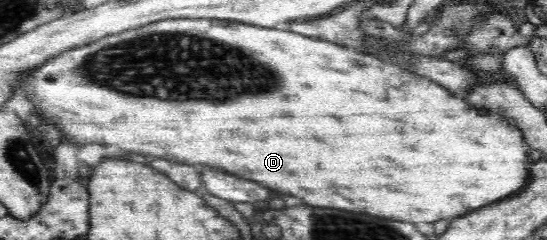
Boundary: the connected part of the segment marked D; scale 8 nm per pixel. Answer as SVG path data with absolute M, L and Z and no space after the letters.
M180 18L175 19L175 22L157 21L136 29L125 30L124 33L103 37L100 41L89 42L81 48L61 53L35 69L31 76L19 82L17 88L21 88L25 100L31 106L37 106L37 110L45 110L45 114L49 114L49 124L57 120L55 126L61 128L61 134L71 144L119 146L129 152L151 154L179 164L187 162L187 164L217 166L217 170L237 174L239 178L261 182L263 186L269 186L273 190L289 192L291 196L301 198L309 206L363 210L369 212L371 216L383 216L401 222L435 222L435 220L453 220L455 216L463 216L465 212L475 210L483 204L491 204L499 198L507 198L519 192L527 184L531 164L529 164L527 144L523 142L524 133L513 128L514 124L507 120L507 115L483 114L479 110L473 110L467 104L468 99L463 100L459 96L453 96L443 86L427 78L419 78L417 74L407 72L407 69L403 72L404 67L398 64L387 64L381 60L373 55L357 54L353 48L343 48L337 46L337 43L317 40L317 38L305 38L305 35L291 31L249 26L239 22L223 22L223 20Z

